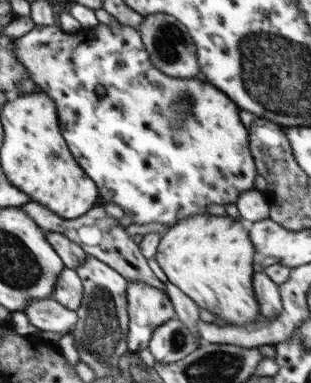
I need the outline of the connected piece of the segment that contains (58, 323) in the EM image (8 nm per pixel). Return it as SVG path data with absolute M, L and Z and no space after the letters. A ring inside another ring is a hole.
M33 298L23 311L40 332L67 335L78 321L76 311L65 308L59 301L49 298Z

